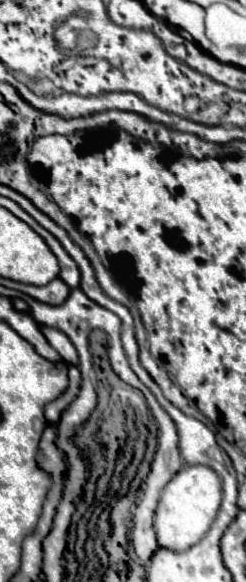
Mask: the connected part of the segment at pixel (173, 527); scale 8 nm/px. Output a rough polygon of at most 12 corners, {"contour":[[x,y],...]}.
{"contour":[[184,466],[156,508],[160,548],[206,536],[222,486],[208,466]]}

